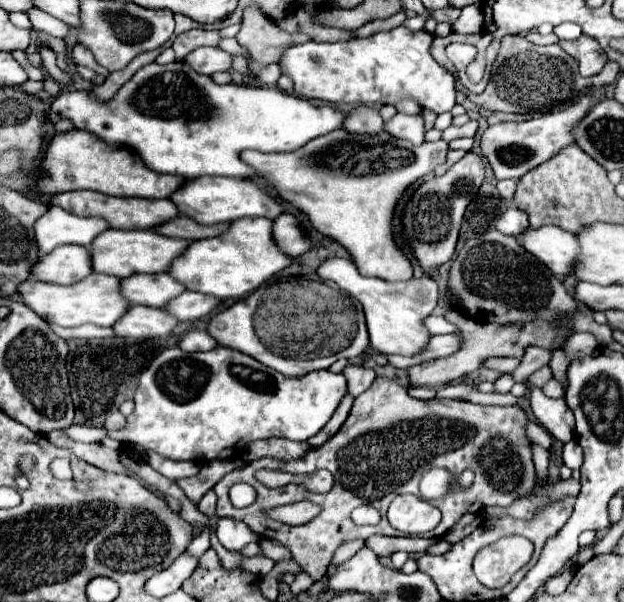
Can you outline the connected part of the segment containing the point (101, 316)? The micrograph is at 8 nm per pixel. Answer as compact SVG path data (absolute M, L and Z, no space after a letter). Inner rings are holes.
M91 273L77 285L57 285L29 279L19 285L19 295L41 319L53 321L61 327L79 327L85 323L113 327L129 309L129 301L121 295L121 279L103 273Z

